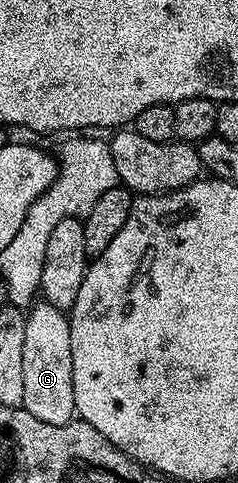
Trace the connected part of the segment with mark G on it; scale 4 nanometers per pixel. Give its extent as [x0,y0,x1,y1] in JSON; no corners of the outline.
[21,300,75,424]

